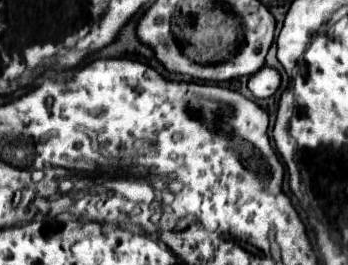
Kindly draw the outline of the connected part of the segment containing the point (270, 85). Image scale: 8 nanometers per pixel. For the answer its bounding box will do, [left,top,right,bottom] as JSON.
[248,67,280,97]

